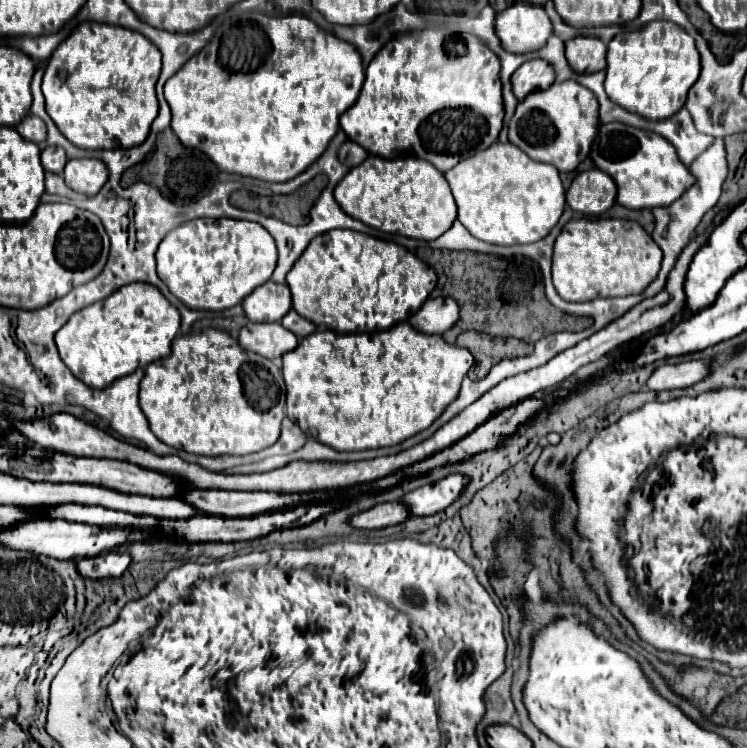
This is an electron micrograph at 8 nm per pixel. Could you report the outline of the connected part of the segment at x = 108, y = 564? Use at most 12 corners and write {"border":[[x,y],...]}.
{"border":[[107,552],[77,560],[89,580],[117,578],[131,562],[129,554]]}

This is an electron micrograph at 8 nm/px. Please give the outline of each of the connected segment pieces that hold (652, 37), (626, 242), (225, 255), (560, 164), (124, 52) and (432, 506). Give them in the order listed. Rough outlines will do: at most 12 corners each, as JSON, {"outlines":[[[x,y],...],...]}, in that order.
{"outlines":[[[655,20],[607,44],[605,92],[663,120],[699,76],[695,40]],[[573,218],[555,242],[567,302],[641,294],[661,248],[633,220]],[[199,216],[171,230],[157,274],[193,310],[271,280],[273,236]],[[575,80],[517,104],[509,140],[571,172],[589,156],[599,104]],[[83,22],[43,76],[47,114],[85,150],[133,148],[161,52]],[[453,474],[405,494],[411,516],[437,514],[461,494]]]}

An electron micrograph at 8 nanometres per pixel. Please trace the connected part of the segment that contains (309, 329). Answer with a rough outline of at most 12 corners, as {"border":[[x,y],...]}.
{"border":[[295,310],[281,320],[297,338],[305,338],[317,330],[311,320]]}

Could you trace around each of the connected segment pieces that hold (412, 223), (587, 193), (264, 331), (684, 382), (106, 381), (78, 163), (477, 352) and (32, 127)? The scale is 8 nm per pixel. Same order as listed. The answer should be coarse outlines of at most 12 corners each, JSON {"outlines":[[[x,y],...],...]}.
{"outlines":[[[369,156],[335,186],[343,212],[435,240],[457,218],[445,174]],[[597,168],[579,172],[567,204],[599,216],[615,204],[617,184]],[[247,322],[239,344],[273,360],[297,348],[297,338],[275,324]],[[713,360],[659,366],[649,390],[675,390],[703,380]],[[133,282],[75,312],[59,356],[91,388],[167,358],[179,310]],[[97,158],[69,160],[63,170],[71,190],[95,196],[109,170]],[[463,332],[457,344],[475,356],[467,374],[483,378],[503,358],[495,338]],[[29,114],[15,130],[27,140],[45,140],[45,122]]]}

